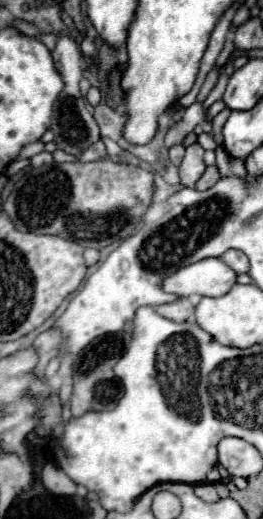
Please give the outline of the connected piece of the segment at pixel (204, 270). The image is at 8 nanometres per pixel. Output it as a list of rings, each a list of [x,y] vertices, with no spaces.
[[[219,257],[201,259],[193,265],[181,267],[163,279],[167,293],[189,297],[193,293],[207,297],[221,297],[235,285],[237,273]]]

